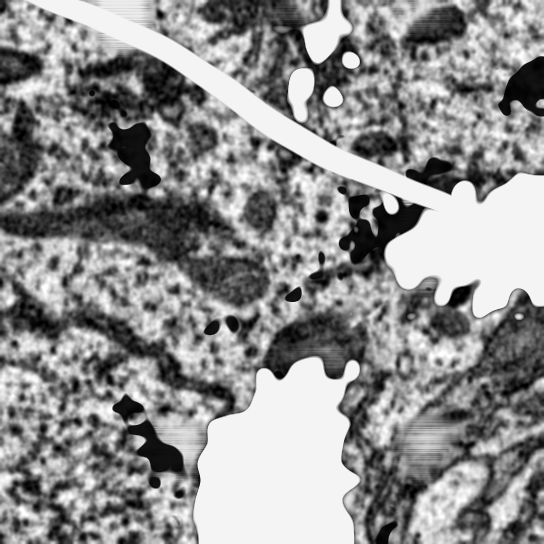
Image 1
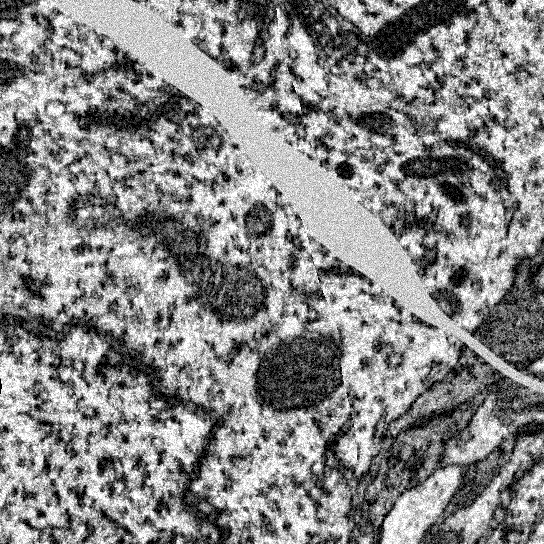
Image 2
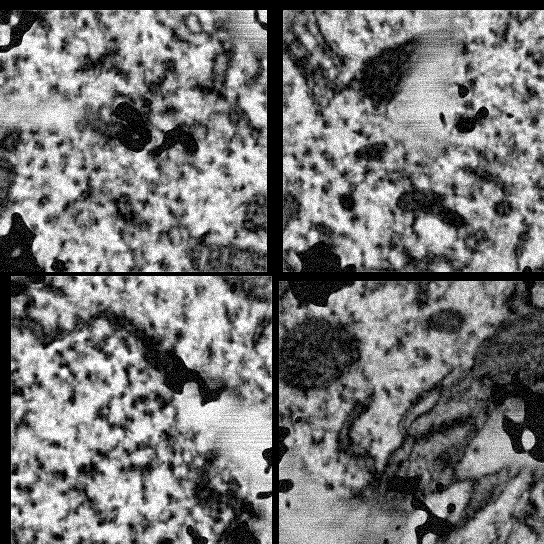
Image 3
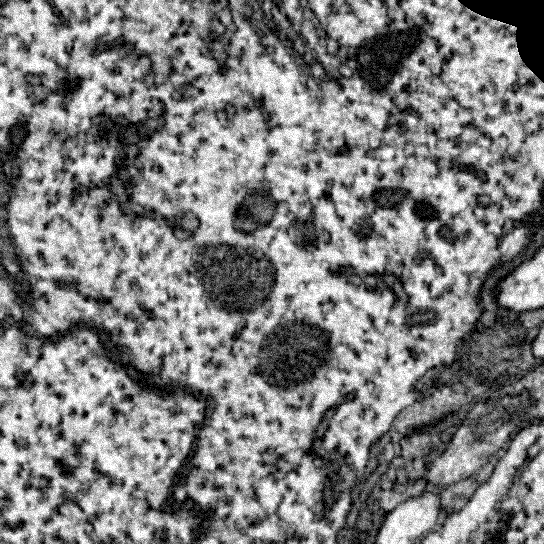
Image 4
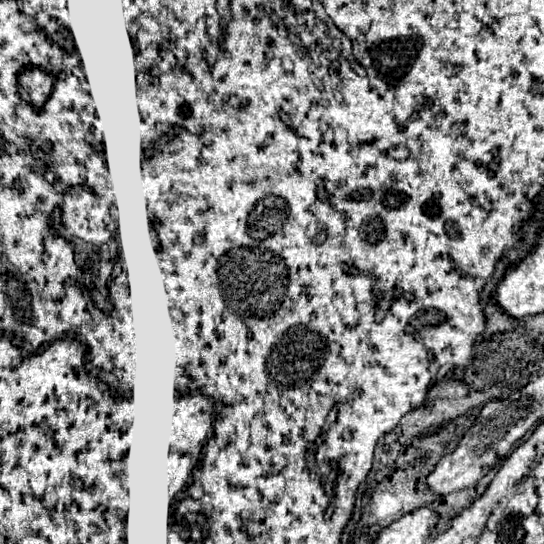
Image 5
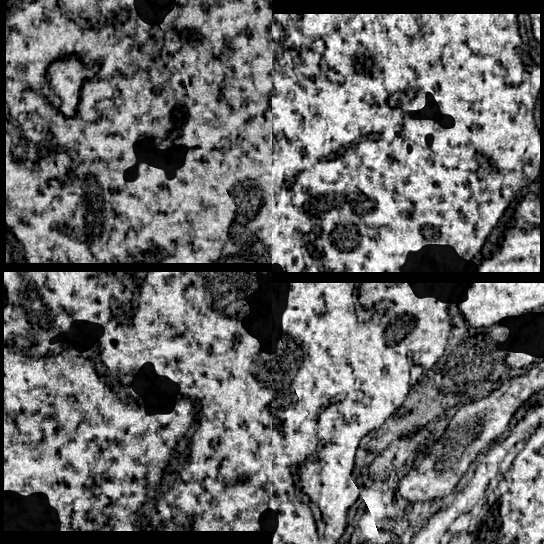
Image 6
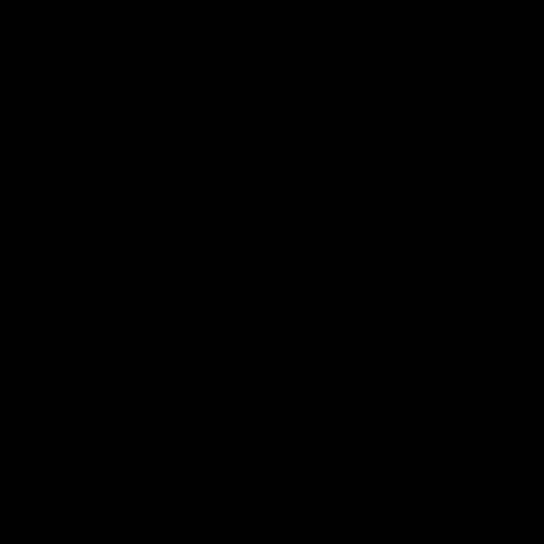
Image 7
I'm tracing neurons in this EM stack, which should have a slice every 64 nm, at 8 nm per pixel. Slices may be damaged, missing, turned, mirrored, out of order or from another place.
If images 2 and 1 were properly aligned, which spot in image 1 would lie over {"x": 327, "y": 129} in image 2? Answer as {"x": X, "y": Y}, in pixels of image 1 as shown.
{"x": 304, "y": 173}

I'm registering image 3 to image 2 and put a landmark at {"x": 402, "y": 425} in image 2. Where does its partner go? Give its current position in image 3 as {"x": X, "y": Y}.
{"x": 427, "y": 427}

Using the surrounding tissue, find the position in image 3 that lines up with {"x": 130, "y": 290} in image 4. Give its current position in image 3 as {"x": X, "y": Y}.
{"x": 148, "y": 289}

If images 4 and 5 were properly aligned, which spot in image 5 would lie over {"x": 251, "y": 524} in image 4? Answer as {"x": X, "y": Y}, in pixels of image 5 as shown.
{"x": 264, "y": 523}

